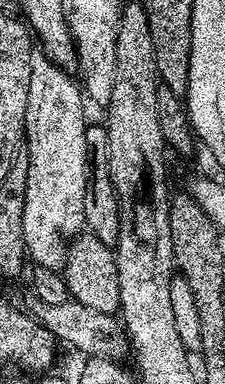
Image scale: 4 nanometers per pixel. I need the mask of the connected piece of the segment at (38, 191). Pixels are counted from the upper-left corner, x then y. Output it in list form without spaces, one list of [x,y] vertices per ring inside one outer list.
[[[33,49],[30,92],[26,96],[24,117],[28,152],[26,208],[22,212],[24,249],[35,265],[57,271],[63,267],[70,240],[85,229],[84,201],[88,173],[84,106],[86,98],[81,83],[69,71],[50,61],[43,50]]]

